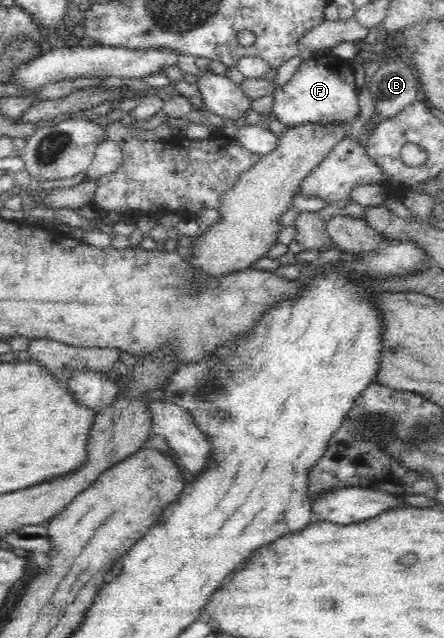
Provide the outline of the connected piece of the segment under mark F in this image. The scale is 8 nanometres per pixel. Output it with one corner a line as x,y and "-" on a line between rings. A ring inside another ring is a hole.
316,56
302,59
292,78
273,93
271,112
276,120
287,127
304,122
326,124
326,122
348,122
356,114
358,106
354,74
349,63
332,56

